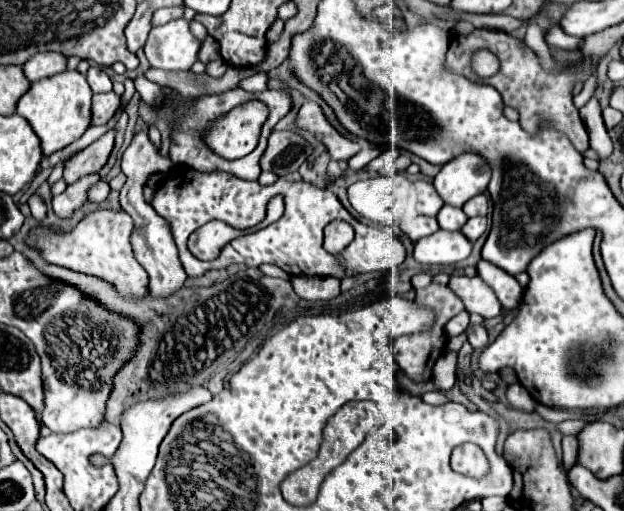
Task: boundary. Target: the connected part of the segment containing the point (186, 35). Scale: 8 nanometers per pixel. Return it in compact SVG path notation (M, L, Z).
M171 20L149 32L145 54L153 68L189 70L197 60L201 42L191 34L187 20Z

